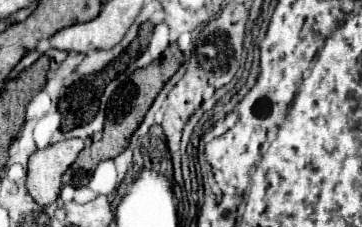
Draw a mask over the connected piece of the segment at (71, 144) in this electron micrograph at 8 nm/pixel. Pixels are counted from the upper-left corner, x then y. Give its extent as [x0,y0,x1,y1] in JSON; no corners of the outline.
[27,139,83,205]

